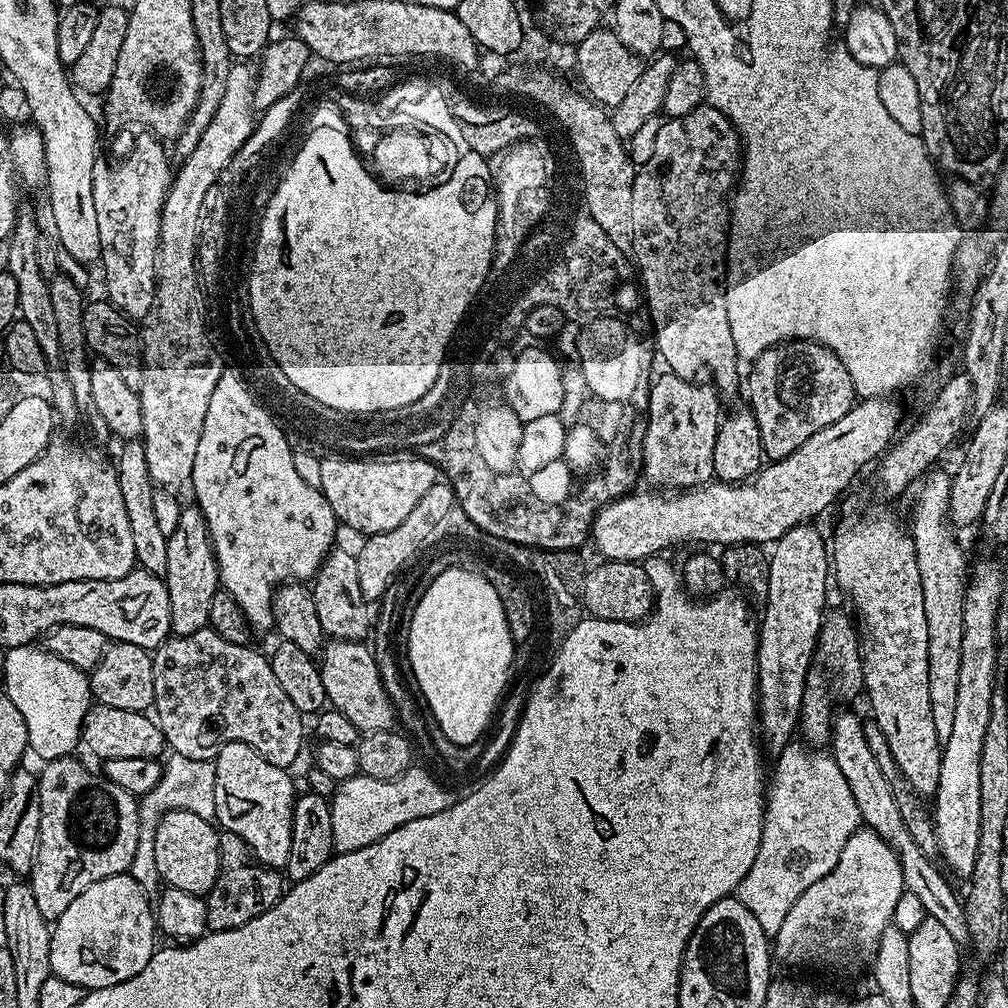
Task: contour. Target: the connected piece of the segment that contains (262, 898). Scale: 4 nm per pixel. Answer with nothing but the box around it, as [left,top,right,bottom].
[206,832,286,932]

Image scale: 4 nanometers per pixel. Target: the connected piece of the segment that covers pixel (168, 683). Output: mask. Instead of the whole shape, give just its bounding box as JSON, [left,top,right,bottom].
[152,626,305,769]

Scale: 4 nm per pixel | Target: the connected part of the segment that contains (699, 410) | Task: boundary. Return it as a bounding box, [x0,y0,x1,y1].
[643,372,720,490]

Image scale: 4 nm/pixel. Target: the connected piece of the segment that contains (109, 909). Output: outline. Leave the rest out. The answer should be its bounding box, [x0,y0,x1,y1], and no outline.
[52,872,157,991]

